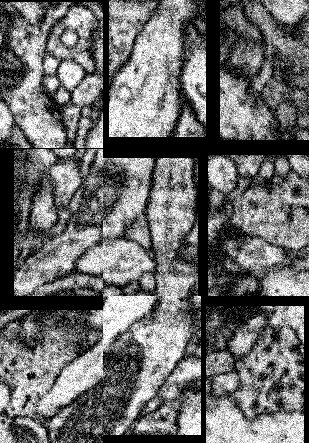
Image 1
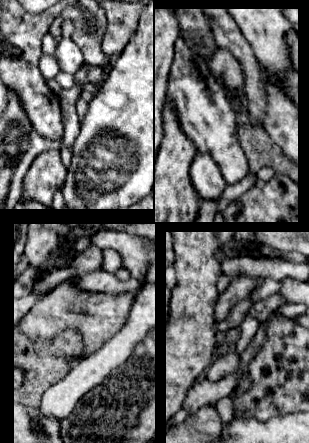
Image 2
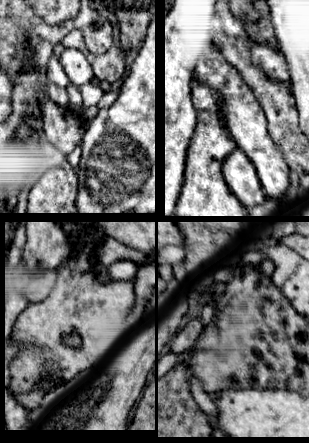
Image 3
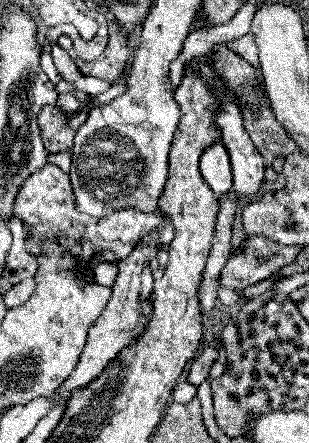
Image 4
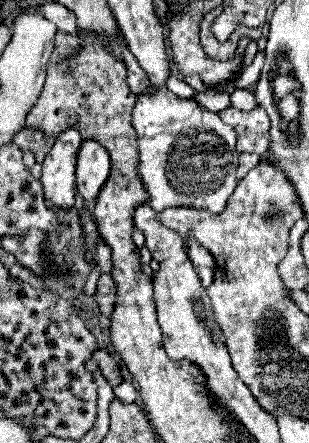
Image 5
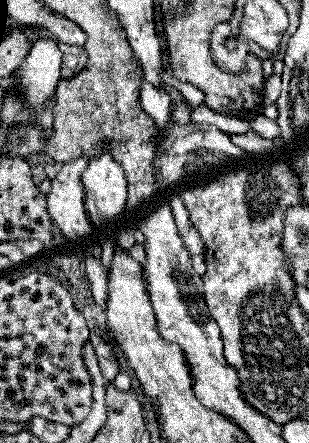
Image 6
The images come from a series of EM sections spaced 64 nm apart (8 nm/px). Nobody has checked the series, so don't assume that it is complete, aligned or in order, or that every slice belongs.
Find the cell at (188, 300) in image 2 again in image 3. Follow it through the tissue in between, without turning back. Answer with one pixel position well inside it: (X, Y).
(85, 417)

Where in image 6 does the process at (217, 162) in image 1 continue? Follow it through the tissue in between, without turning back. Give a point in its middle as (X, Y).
(105, 184)

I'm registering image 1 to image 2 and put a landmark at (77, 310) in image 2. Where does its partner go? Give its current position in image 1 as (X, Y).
(64, 322)

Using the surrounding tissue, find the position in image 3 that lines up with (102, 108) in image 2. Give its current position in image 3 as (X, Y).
(111, 119)

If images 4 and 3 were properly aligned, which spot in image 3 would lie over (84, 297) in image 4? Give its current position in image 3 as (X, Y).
(98, 293)

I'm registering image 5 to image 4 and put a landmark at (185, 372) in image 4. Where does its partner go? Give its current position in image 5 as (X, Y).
(123, 372)

